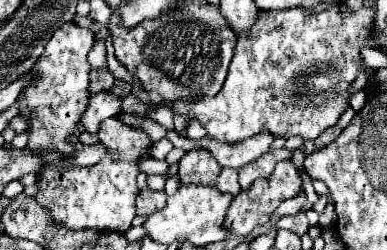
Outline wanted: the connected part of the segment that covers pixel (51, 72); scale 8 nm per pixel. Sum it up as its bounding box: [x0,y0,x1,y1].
[19,23,95,159]

